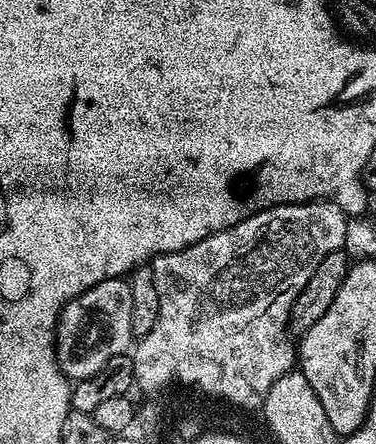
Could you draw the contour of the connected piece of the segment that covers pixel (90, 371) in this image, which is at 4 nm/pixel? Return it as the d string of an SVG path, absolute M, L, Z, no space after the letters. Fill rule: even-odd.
M124 278L108 279L87 289L82 295L76 295L61 310L55 336L57 363L70 381L86 379L99 373L99 369L103 369L111 357L126 354L134 339L131 329L131 289L128 282Z

